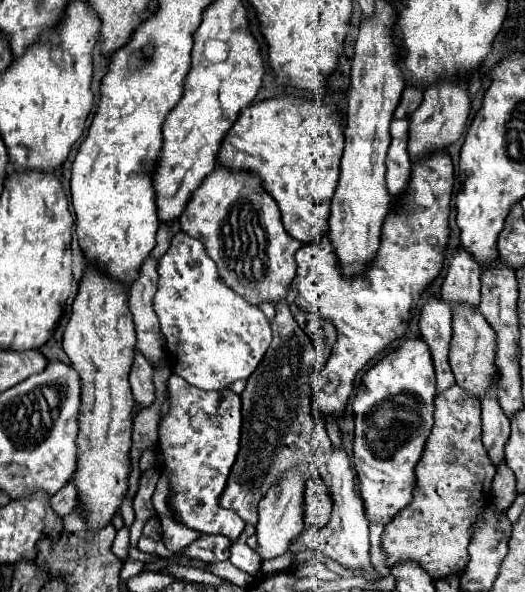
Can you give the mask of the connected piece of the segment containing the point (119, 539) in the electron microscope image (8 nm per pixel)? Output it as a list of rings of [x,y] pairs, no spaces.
[[[121,528],[115,536],[115,542],[113,542],[111,550],[117,558],[127,560],[127,548],[129,548],[129,528]]]

